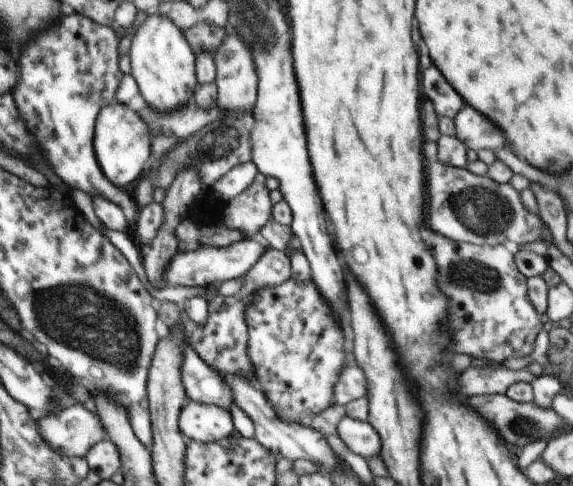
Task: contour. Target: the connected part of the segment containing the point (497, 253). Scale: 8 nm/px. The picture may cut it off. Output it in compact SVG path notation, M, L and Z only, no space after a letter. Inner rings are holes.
M426 227L420 229L426 245L434 249L436 263L442 269L442 291L450 297L450 325L454 329L450 351L466 353L470 357L480 357L478 363L502 365L511 358L524 358L535 349L536 336L542 330L544 317L538 315L527 293L527 277L516 267L515 259L503 244L476 245L468 242L456 242L446 239Z

